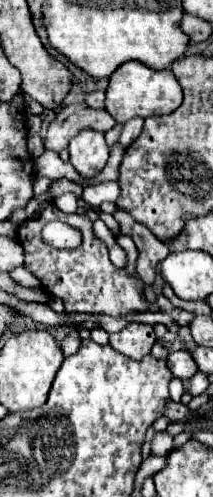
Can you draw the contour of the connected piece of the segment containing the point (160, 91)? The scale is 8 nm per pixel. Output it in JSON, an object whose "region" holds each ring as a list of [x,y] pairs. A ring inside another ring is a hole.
{"region":[[[124,62],[112,76],[106,88],[106,112],[118,122],[124,124],[136,116],[160,116],[170,114],[182,104],[182,88],[170,68],[166,70],[150,70],[140,62]]]}

